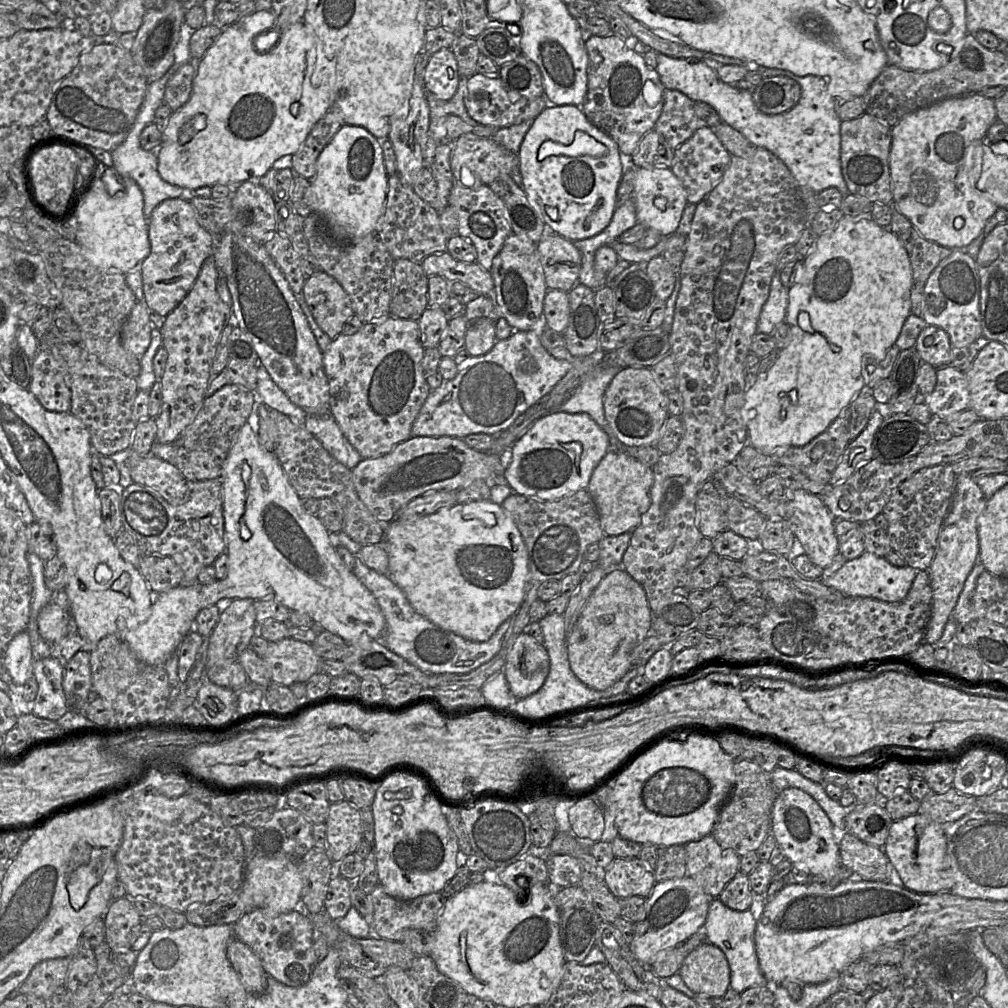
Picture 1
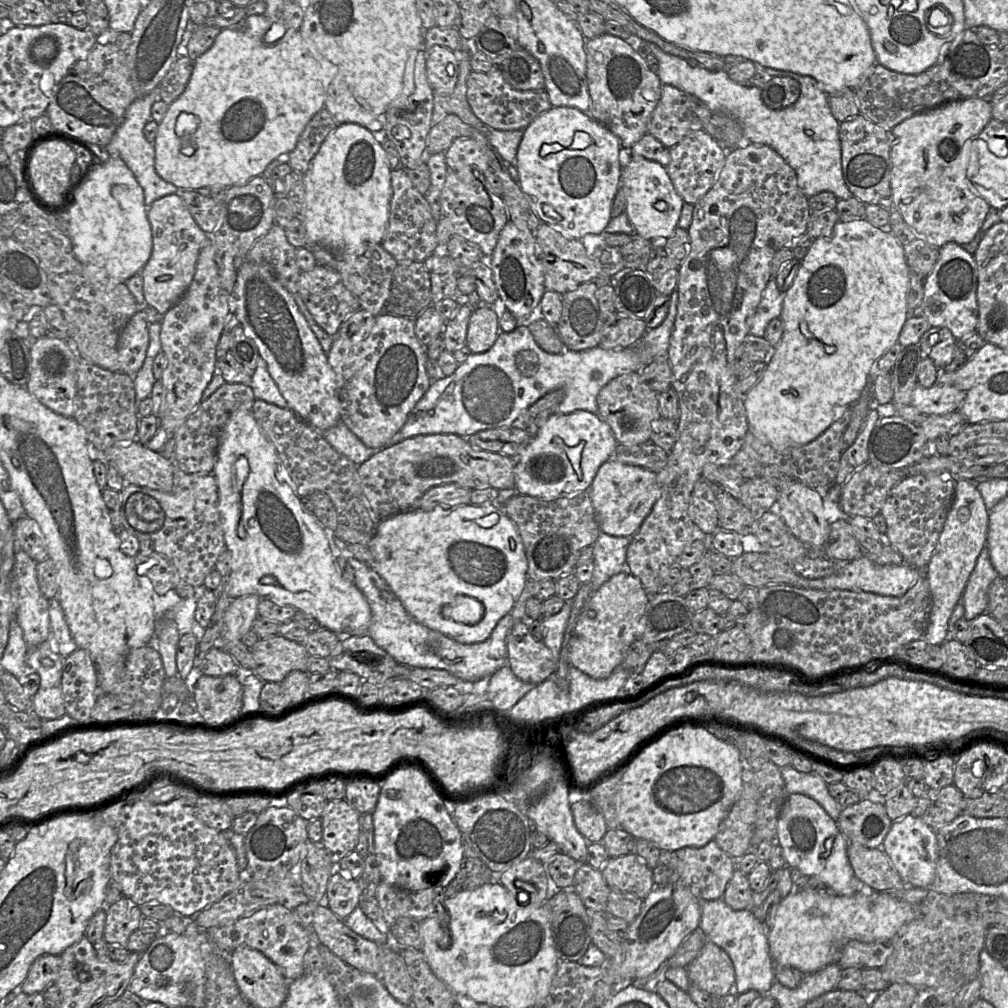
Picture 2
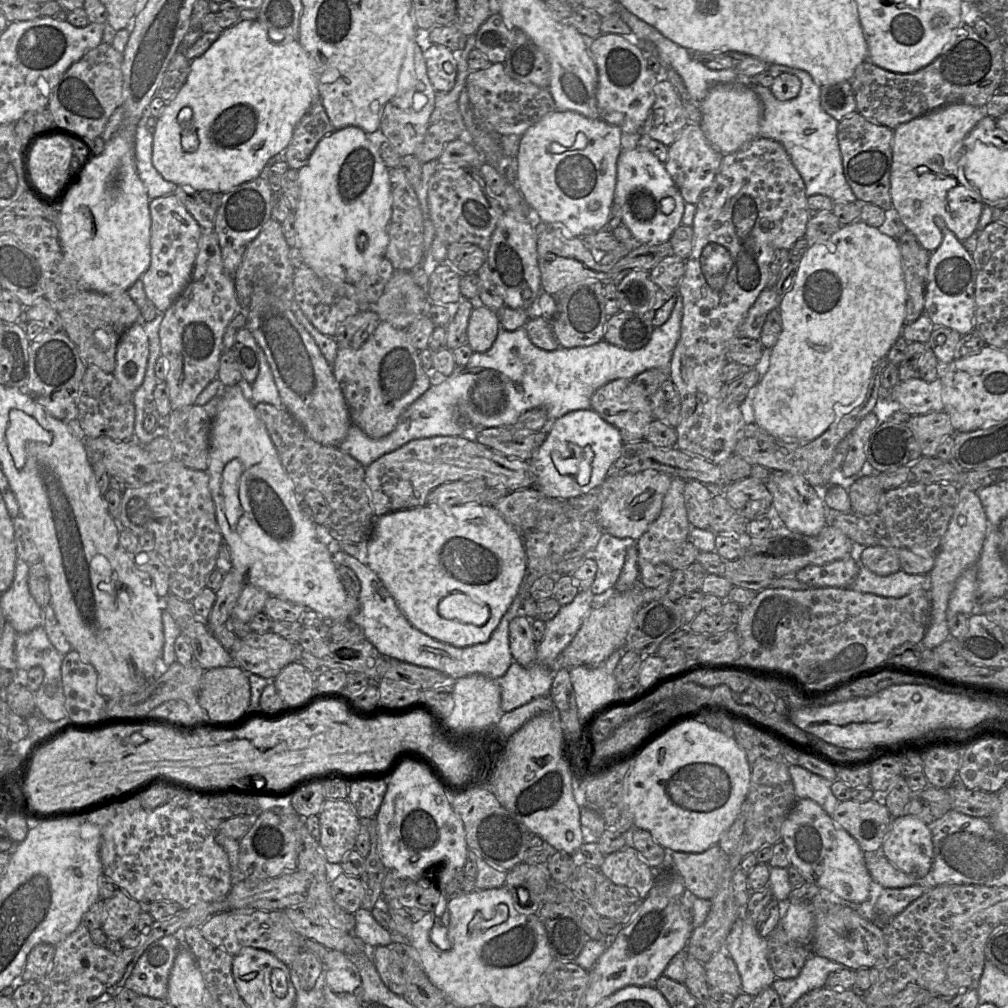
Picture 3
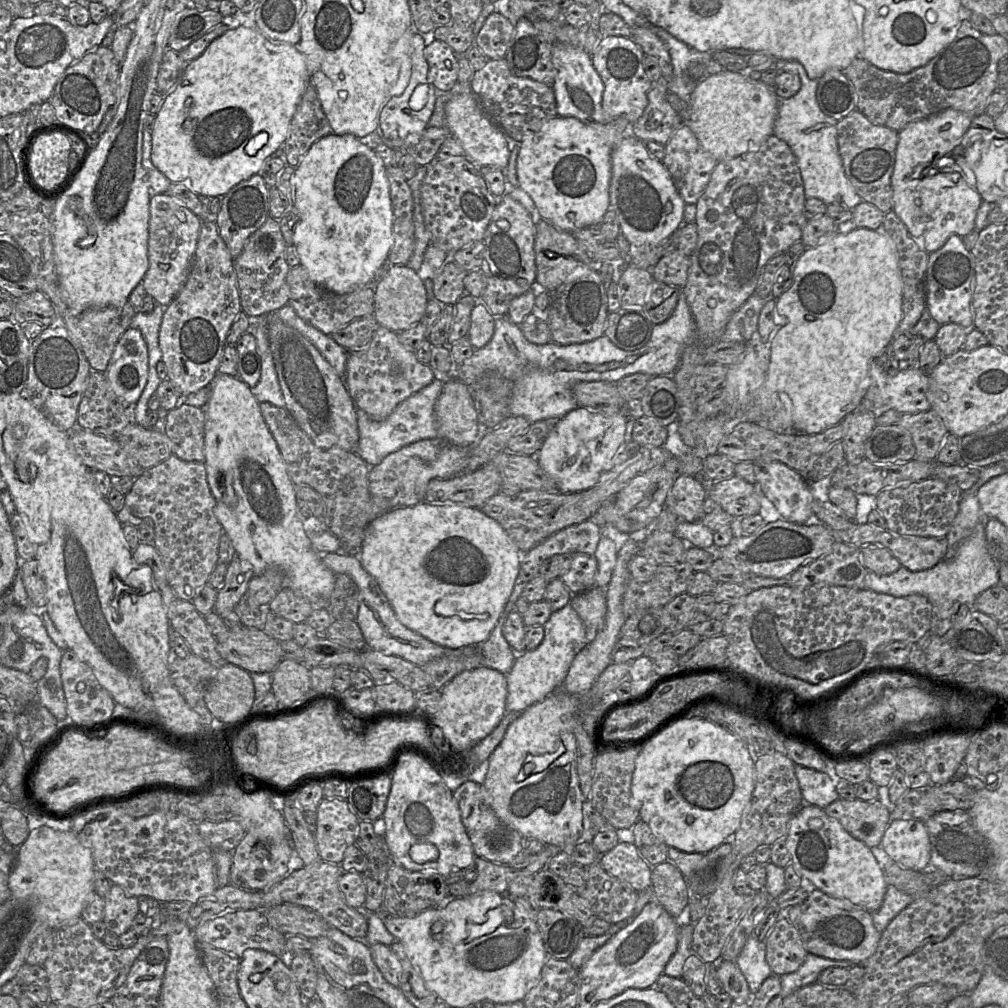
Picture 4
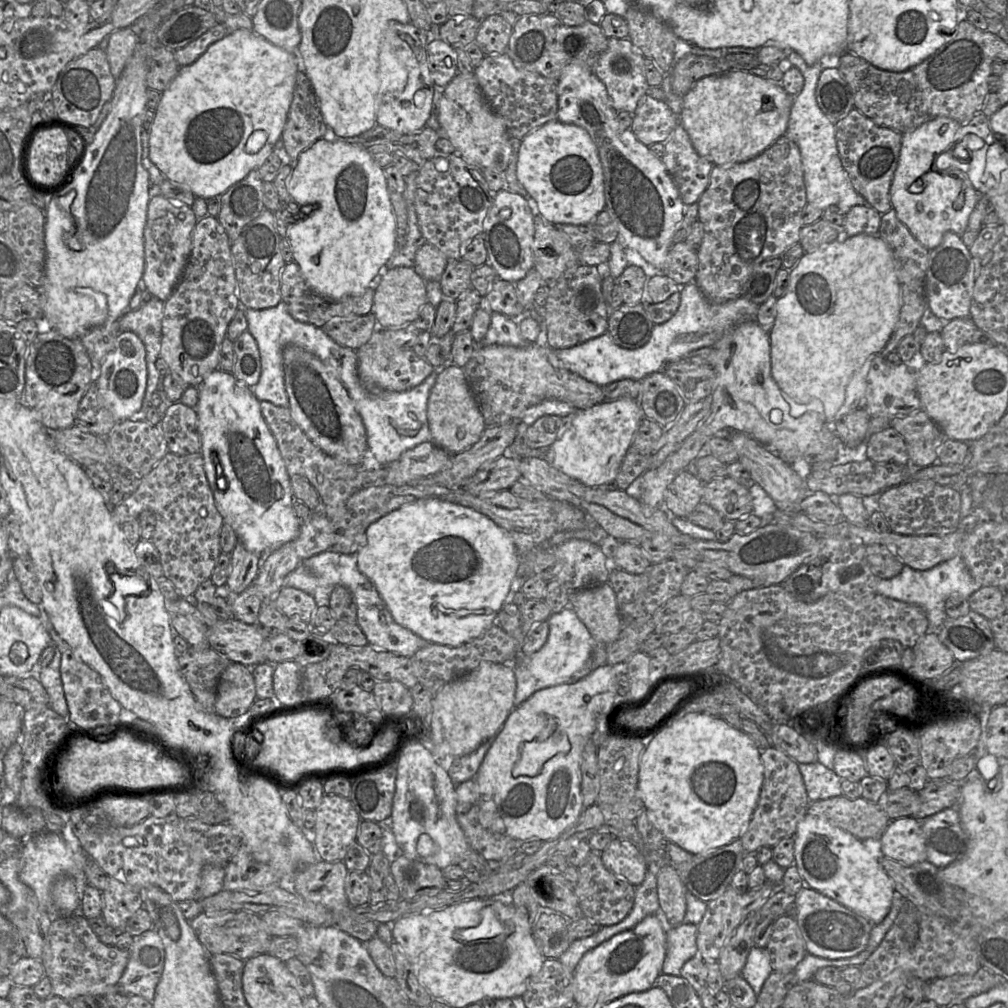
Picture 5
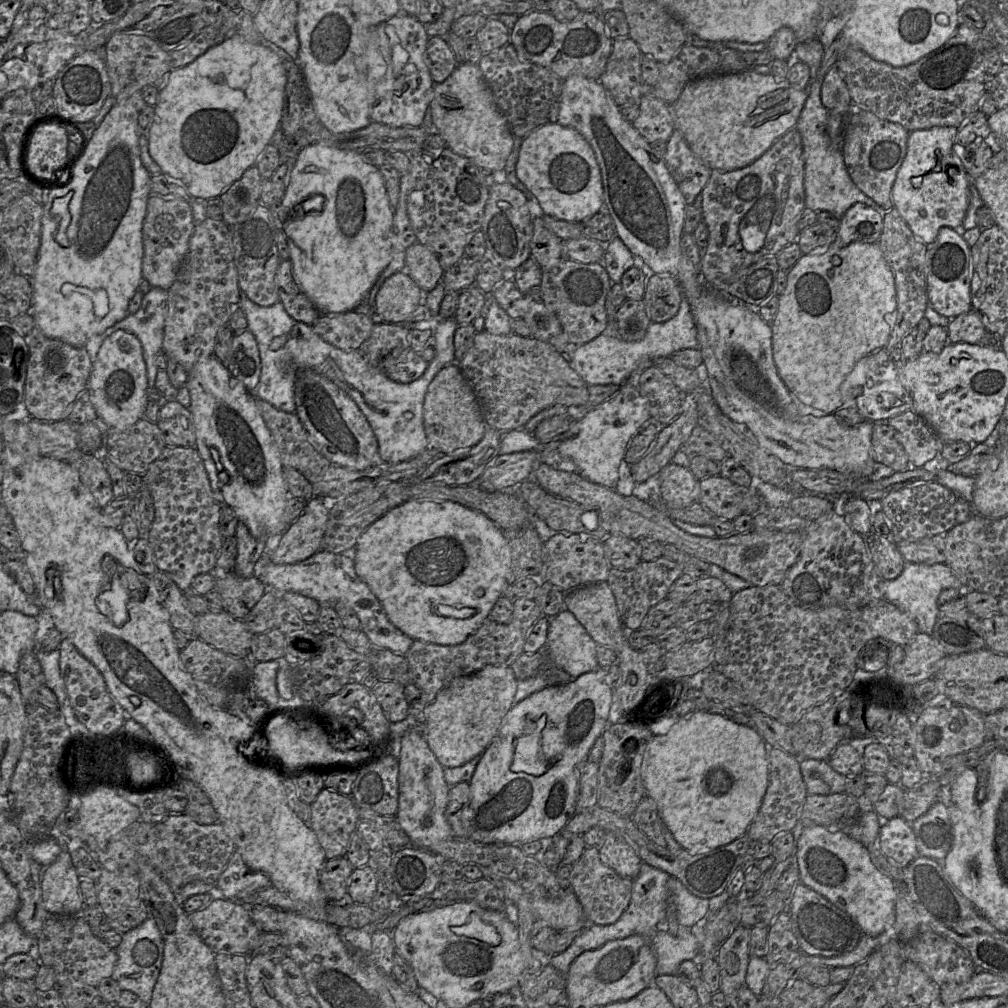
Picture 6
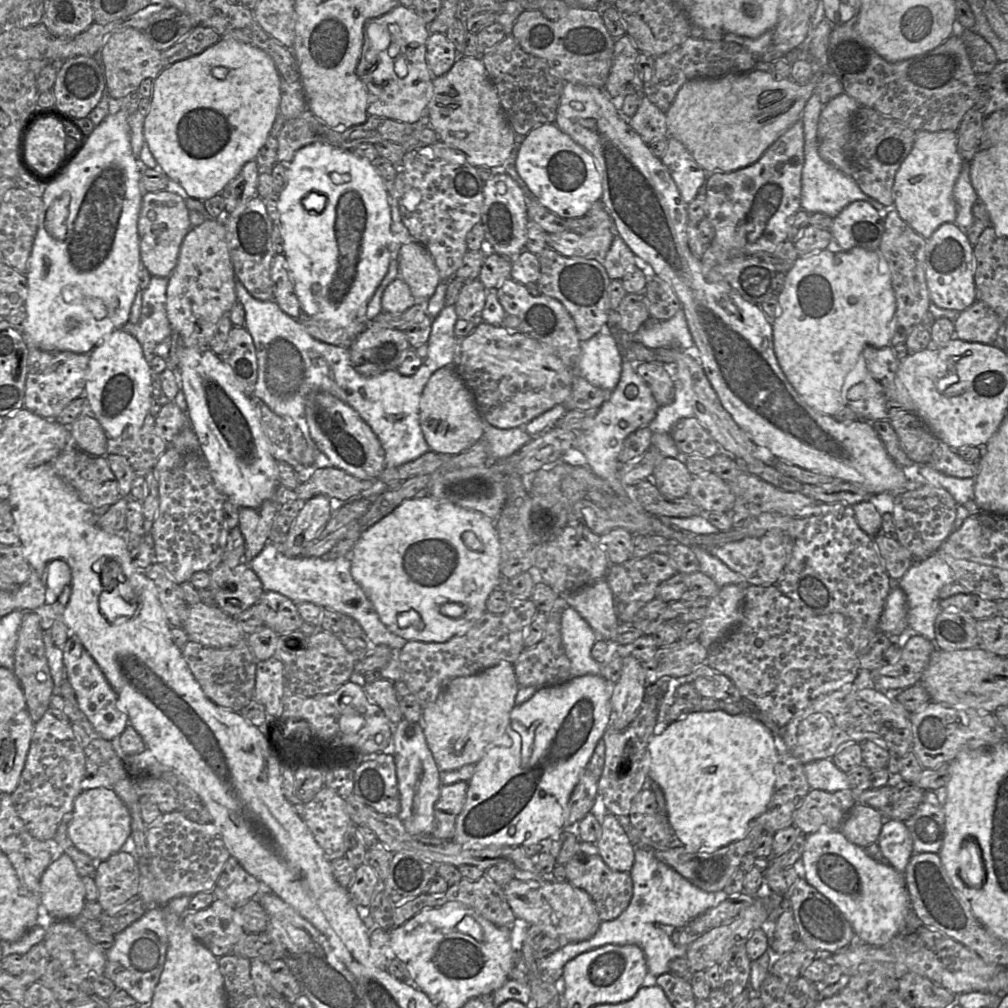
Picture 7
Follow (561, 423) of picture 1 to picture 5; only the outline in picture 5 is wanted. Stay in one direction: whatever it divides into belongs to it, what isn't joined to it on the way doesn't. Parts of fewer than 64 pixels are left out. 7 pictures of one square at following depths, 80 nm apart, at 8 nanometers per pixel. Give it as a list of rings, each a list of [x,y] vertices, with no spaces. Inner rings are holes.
[[[606,400],[567,418],[560,438],[545,450],[545,460],[557,470],[589,487],[613,486],[633,436],[644,418],[637,400]]]

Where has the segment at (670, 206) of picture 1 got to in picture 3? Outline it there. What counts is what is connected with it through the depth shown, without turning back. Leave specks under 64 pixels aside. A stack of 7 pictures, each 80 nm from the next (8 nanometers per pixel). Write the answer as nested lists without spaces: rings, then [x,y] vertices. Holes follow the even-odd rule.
[[[642,147],[621,151],[617,161],[614,203],[620,206],[622,224],[641,244],[660,244],[669,241],[673,232],[681,225],[686,204],[664,164]],[[667,197],[675,201],[674,211],[669,215],[665,215],[661,210],[661,201]]]

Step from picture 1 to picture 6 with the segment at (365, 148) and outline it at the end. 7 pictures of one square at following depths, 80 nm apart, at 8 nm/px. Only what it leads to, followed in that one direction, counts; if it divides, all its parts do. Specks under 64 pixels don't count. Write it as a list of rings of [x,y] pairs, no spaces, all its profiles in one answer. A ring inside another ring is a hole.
[[[314,143],[299,152],[281,204],[283,220],[286,220],[284,231],[289,246],[289,260],[301,290],[321,314],[354,311],[367,298],[392,259],[394,210],[390,206],[381,171],[361,154],[361,150]],[[312,197],[320,197],[320,206],[308,215],[297,217],[296,208]]]

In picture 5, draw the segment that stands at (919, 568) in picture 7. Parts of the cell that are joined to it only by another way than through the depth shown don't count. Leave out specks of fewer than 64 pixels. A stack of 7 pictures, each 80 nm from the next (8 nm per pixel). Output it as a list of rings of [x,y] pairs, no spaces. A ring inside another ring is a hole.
[[[955,556],[935,567],[920,571],[904,565],[902,571],[890,579],[877,577],[876,592],[888,598],[915,604],[923,608],[928,619],[927,633],[937,634],[941,631],[944,621],[947,619],[945,602],[952,594],[959,594],[965,599],[979,590],[982,586],[970,575],[963,559]]]

